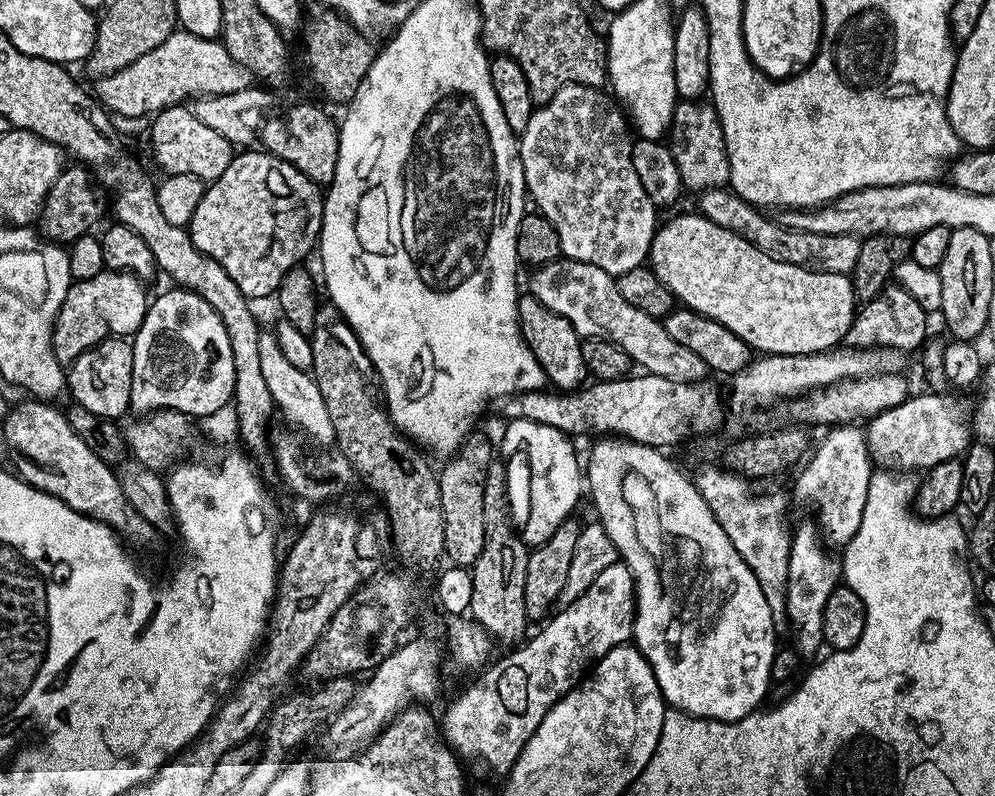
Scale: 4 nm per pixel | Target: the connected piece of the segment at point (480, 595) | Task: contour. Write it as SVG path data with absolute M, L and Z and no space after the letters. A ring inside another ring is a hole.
M494 462L490 470L486 470L486 486L482 498L486 501L486 542L482 546L482 554L478 554L475 564L470 568L470 616L493 641L505 640L508 646L512 646L523 641L529 631L526 562L530 549L517 533L516 536L512 533L512 520L508 517L508 472L500 462Z

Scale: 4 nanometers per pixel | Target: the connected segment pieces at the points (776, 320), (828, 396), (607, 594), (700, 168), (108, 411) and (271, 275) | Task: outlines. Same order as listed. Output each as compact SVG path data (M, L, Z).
M699 214L676 216L673 220L666 221L665 224L663 221L657 227L652 239L652 248L648 251L648 260L650 261L653 274L672 291L673 297L683 307L692 308L698 314L702 314L714 322L722 322L722 326L726 326L728 330L734 330L734 334L738 334L738 338L742 338L744 342L760 354L769 356L809 356L812 352L826 352L830 348L837 347L843 341L840 339L845 339L848 336L850 326L853 320L856 319L858 301L856 299L856 291L852 288L851 275L843 276L842 274L830 274L829 272L813 272L810 268L794 266L790 262L782 262L778 258L758 250L758 246L746 242L746 238L742 238L738 234L734 234L714 222L710 222L706 217Z
M903 373L864 376L862 379L843 380L840 383L834 383L826 388L816 389L809 393L804 399L795 401L794 416L795 421L802 424L813 426L812 424L824 424L823 426L839 426L859 420L871 419L886 409L892 409L906 400L910 394L908 384Z
M623 562L606 566L606 570L602 570L594 582L590 582L590 590L586 590L586 594L563 605L559 610L561 612L557 611L537 636L529 635L523 643L509 651L513 651L509 656L502 657L497 664L489 663L483 669L485 672L445 710L444 720L442 716L442 739L457 757L473 756L496 772L511 773L516 766L516 759L522 754L526 742L530 742L534 730L538 730L542 718L546 718L550 709L580 683L590 665L619 644L627 644L633 639L636 580L632 577L632 571Z
M703 99L680 100L674 110L672 126L668 129L666 136L671 141L674 162L678 162L680 182L685 189L722 188L728 184L730 158L726 150L720 116L711 103Z
M109 338L98 342L86 354L82 354L73 364L66 368L66 388L71 399L82 405L90 414L98 414L113 422L119 421L120 415L131 409L132 371L134 370L134 354L132 345L124 338Z
M240 150L233 155L230 166L226 166L226 170L222 170L220 177L211 181L205 187L202 194L202 202L198 202L198 210L194 210L194 218L188 223L186 229L191 236L194 246L202 254L206 254L210 258L214 258L214 262L218 262L222 266L222 270L226 270L226 274L230 274L230 278L234 278L234 286L238 286L238 290L242 290L242 294L247 296L249 301L257 302L263 296L271 297L279 288L282 278L286 278L286 274L291 268L303 265L308 255L313 255L314 249L317 247L320 238L320 227L324 225L324 198L325 193L322 191L321 185L315 184L310 178L306 178L306 174L302 174L302 170L298 170L294 166L290 166L290 162L286 162L277 156L271 156L269 152L257 150L257 152L248 152L252 150Z

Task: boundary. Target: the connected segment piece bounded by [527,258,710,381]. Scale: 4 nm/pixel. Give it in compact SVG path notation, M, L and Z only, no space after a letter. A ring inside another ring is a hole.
M561 258L539 265L533 272L536 273L529 278L527 291L542 302L542 306L554 310L554 314L562 314L581 338L597 336L619 344L633 365L641 364L645 373L661 375L662 378L703 381L709 375L706 362L702 362L698 354L686 350L686 346L674 342L657 317L642 314L638 306L630 306L630 302L622 298L616 285L617 277L606 270L590 262Z

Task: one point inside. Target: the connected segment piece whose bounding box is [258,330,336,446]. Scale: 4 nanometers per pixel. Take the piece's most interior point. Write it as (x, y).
(295, 394)

